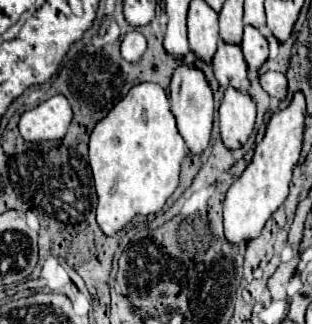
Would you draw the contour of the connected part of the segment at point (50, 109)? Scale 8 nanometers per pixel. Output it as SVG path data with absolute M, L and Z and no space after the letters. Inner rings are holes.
M55 95L41 105L25 111L19 119L19 131L25 141L61 139L71 123L71 109L65 95Z

